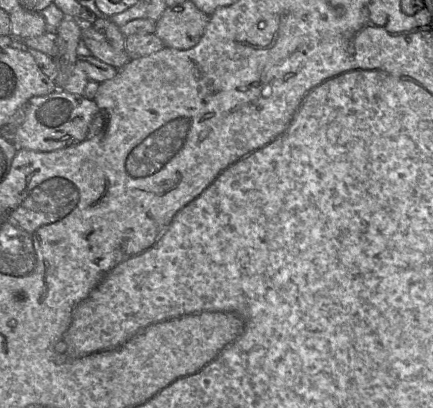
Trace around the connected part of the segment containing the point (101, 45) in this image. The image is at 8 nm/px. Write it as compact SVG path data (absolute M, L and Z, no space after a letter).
M82 25L81 40L97 59L117 68L127 64L131 56L126 50L115 49L103 33L96 31L92 25Z

